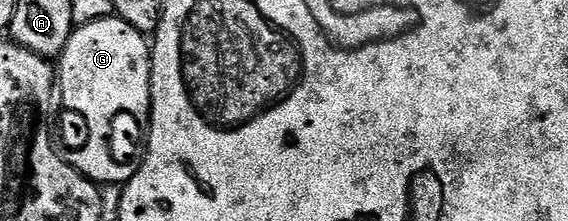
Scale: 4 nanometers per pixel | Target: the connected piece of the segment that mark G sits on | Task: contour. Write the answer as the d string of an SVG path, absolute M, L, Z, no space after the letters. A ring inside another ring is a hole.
M115 16L78 25L75 31L71 33L69 42L63 47L63 53L57 57L57 96L58 99L63 99L63 108L67 111L63 116L64 122L72 124L75 128L83 127L83 140L79 140L79 132L75 128L67 128L63 132L64 145L62 144L62 147L64 149L66 149L65 147L68 148L68 152L65 152L67 163L74 166L82 176L89 177L90 180L95 181L100 186L106 186L106 184L122 186L128 180L131 180L133 174L137 174L144 156L147 155L147 134L151 130L151 49L148 37L137 31L129 22Z

